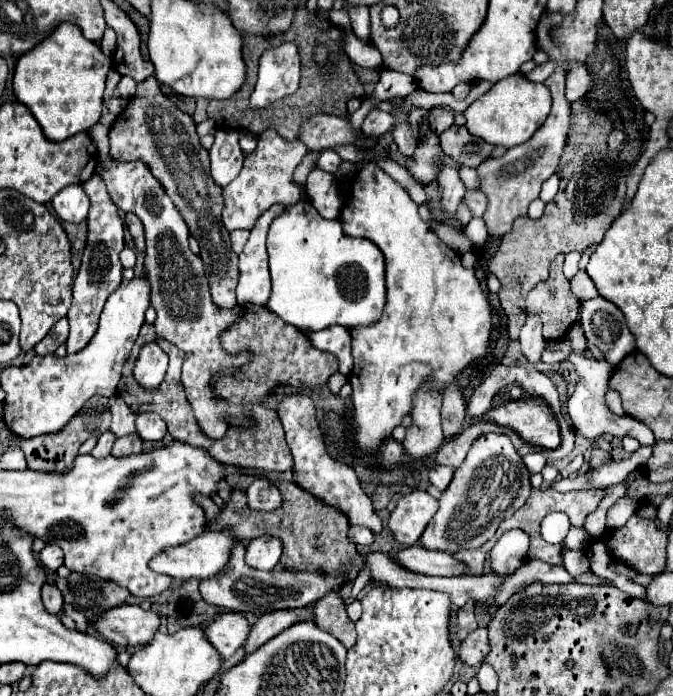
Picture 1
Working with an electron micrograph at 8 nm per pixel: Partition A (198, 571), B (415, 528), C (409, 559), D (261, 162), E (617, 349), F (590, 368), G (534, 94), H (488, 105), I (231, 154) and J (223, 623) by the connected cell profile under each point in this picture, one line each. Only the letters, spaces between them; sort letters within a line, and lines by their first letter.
A
B
C
D
E
F
G H
I
J

